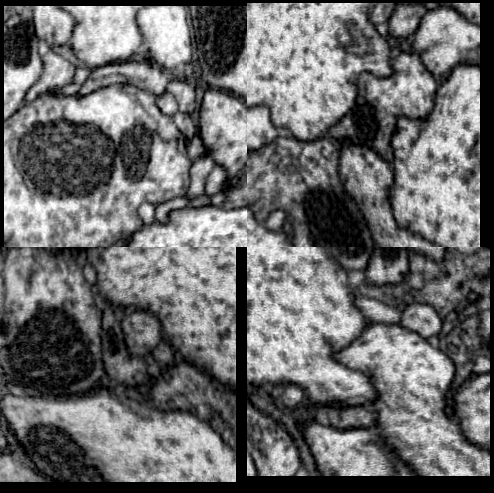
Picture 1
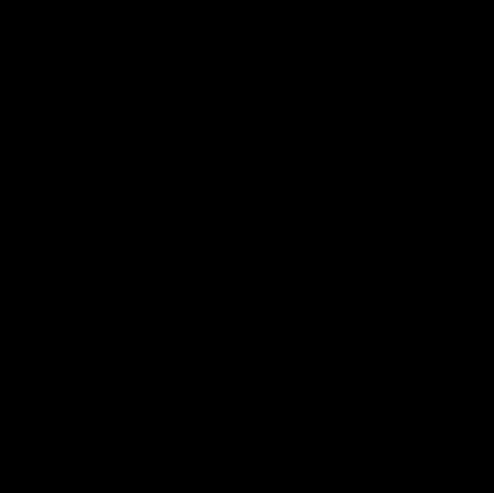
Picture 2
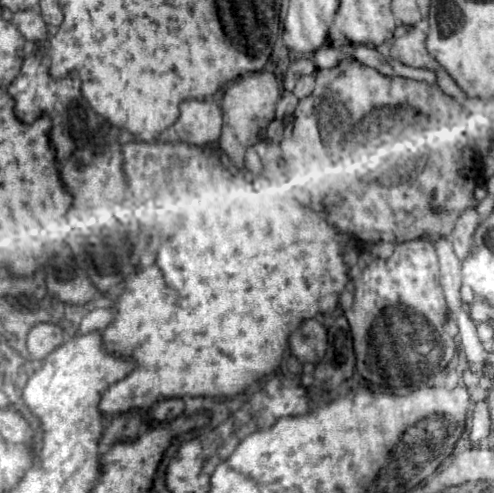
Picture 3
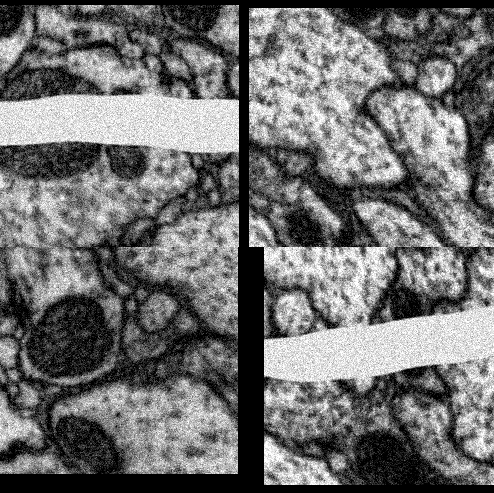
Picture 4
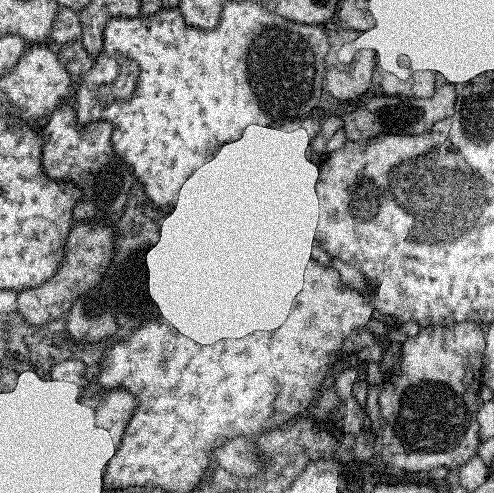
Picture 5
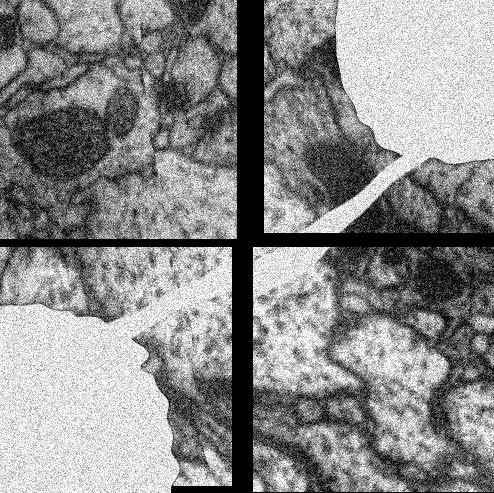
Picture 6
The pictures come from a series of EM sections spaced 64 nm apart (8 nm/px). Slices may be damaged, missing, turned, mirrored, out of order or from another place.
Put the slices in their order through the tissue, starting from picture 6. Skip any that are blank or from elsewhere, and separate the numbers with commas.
6, 3, 1, 4, 5

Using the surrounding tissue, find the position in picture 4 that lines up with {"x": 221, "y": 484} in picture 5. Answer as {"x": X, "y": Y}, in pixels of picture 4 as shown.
{"x": 299, "y": 193}

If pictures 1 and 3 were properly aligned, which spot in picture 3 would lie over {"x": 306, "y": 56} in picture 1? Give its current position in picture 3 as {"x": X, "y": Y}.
{"x": 127, "y": 49}

